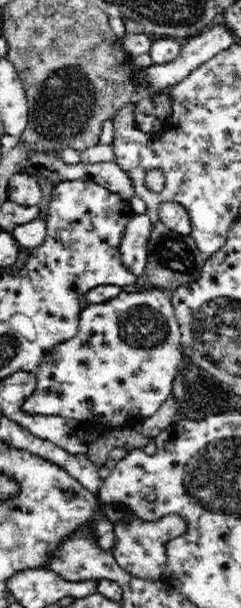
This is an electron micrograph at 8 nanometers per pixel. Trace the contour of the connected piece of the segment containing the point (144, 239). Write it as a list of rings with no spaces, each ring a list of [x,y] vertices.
[[[148,213],[135,214],[126,225],[120,243],[122,264],[131,274],[141,275],[148,263],[148,243],[154,227],[154,217]]]

